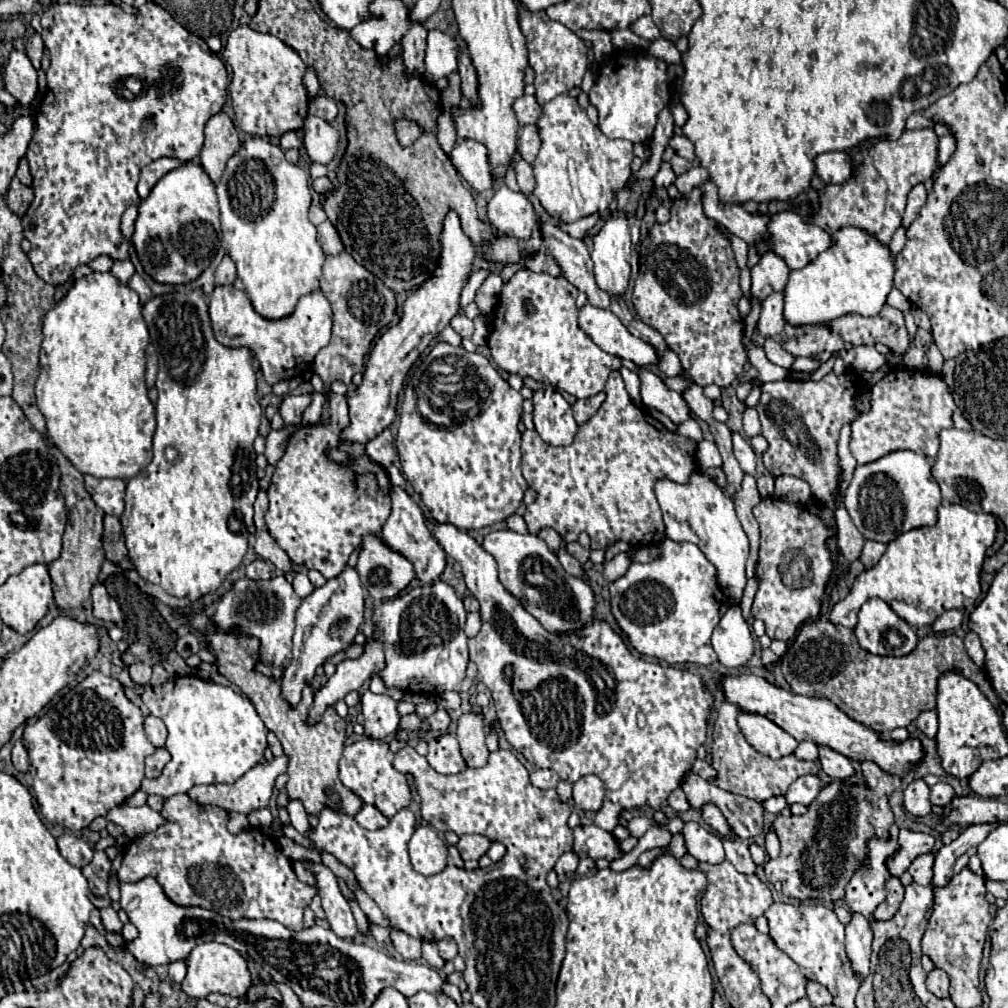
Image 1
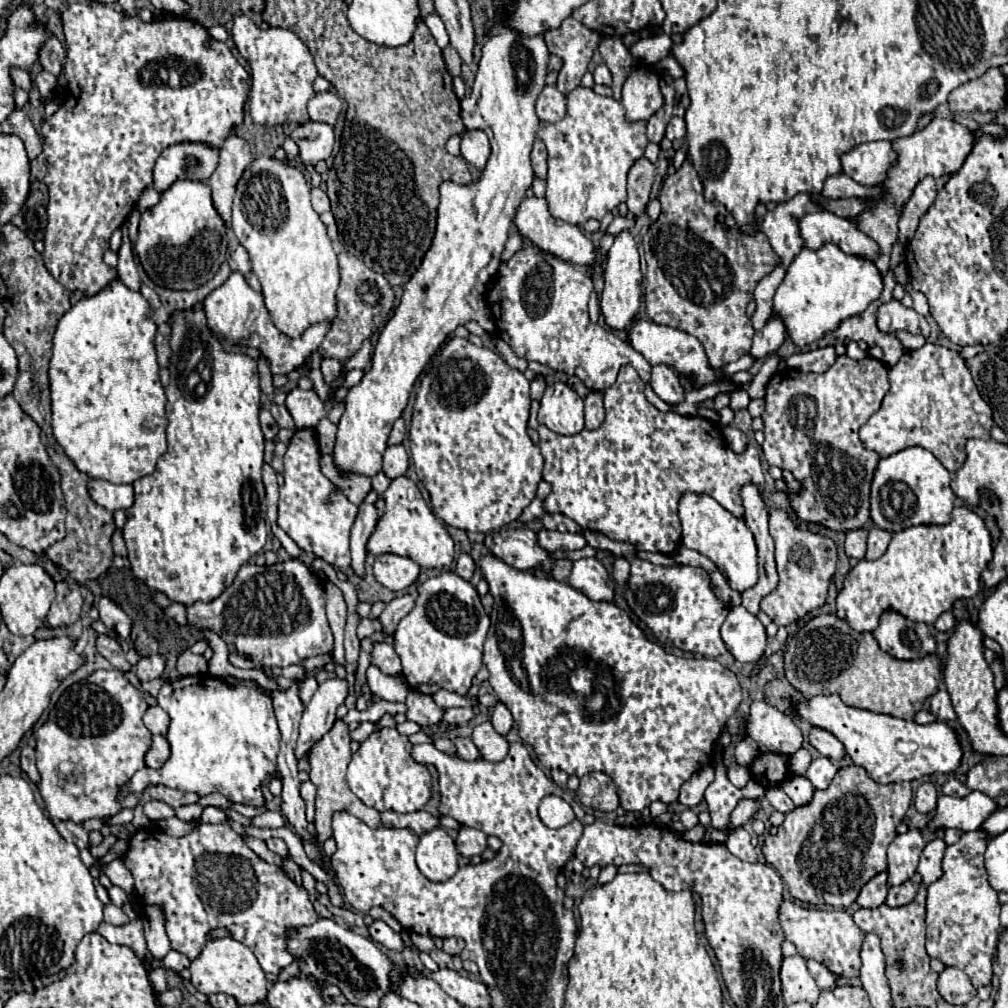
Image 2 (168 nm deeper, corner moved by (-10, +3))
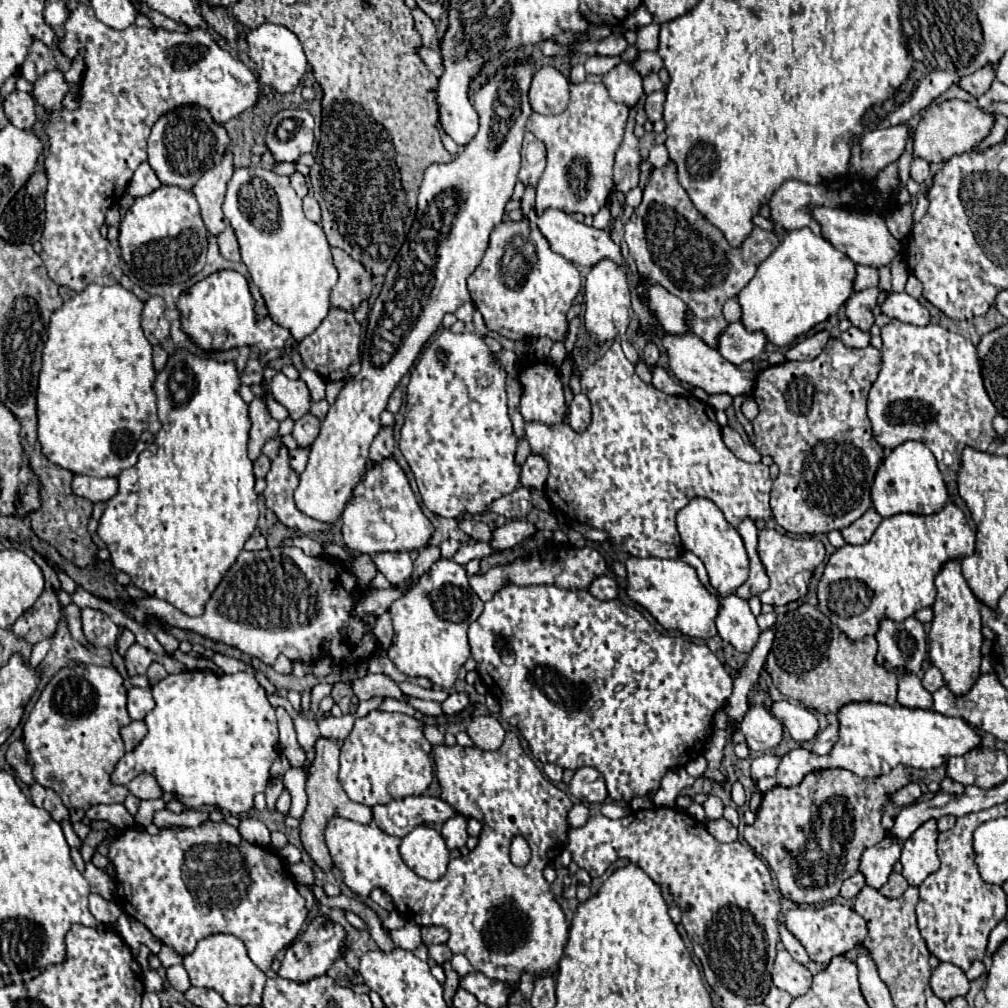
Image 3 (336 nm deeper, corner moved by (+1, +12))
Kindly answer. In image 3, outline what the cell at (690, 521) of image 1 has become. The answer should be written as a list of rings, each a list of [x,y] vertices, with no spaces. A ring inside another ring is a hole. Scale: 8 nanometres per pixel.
[[[707,498],[691,500],[683,510],[677,514],[677,530],[683,540],[683,548],[693,552],[707,570],[709,584],[715,588],[719,596],[735,594],[735,590],[747,580],[749,576],[749,558],[743,548],[743,540],[731,524],[727,524],[723,512]]]

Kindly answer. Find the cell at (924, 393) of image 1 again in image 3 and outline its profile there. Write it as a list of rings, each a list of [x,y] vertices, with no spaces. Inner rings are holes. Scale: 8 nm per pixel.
[[[901,320],[883,326],[881,338],[883,368],[871,386],[867,408],[875,440],[885,450],[909,440],[923,442],[935,454],[941,472],[951,470],[943,462],[945,452],[953,456],[955,466],[961,464],[959,452],[967,446],[985,452],[997,436],[991,424],[997,408],[983,386],[975,344],[937,324],[913,326]]]

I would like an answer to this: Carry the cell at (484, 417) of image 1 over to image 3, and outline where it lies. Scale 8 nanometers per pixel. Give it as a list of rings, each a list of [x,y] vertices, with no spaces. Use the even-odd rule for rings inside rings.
[[[441,330],[421,352],[407,386],[405,424],[401,428],[399,448],[415,474],[423,504],[433,514],[443,518],[457,518],[463,512],[471,516],[483,514],[493,500],[517,488],[521,468],[515,464],[517,438],[507,416],[505,376],[505,370],[477,334],[451,334],[449,330]]]

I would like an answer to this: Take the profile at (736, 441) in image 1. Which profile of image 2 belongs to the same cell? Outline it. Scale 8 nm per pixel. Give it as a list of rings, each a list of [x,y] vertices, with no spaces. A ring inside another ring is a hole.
[[[624,365],[618,373],[616,383],[604,389],[606,419],[596,431],[582,431],[574,437],[562,437],[538,427],[540,451],[544,457],[542,479],[552,485],[552,493],[544,499],[546,513],[562,513],[574,519],[582,529],[604,533],[612,541],[634,543],[640,551],[672,555],[680,547],[680,521],[678,521],[678,499],[686,491],[708,493],[730,513],[742,517],[740,487],[746,481],[754,481],[760,489],[764,487],[764,473],[760,463],[758,447],[748,445],[742,455],[730,451],[720,437],[720,429],[702,417],[682,417],[678,413],[662,413],[646,401],[638,373]]]

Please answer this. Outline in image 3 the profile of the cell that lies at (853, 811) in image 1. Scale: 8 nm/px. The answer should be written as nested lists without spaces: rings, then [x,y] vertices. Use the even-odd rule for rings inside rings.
[[[903,764],[895,766],[889,774],[879,778],[859,778],[857,774],[843,768],[809,772],[799,786],[773,786],[769,792],[765,792],[757,810],[757,818],[751,826],[745,826],[743,836],[775,872],[779,890],[787,900],[795,904],[821,904],[833,900],[839,894],[843,880],[857,872],[859,856],[863,854],[863,850],[885,838],[887,832],[881,826],[881,816],[887,804],[887,796],[905,786],[909,780],[909,768],[905,768]]]

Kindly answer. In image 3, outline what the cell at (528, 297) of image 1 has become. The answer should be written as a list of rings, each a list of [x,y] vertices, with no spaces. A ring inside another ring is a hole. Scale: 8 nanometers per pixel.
[[[523,216],[519,222],[503,220],[493,228],[483,262],[467,278],[467,288],[489,330],[509,340],[549,336],[557,342],[565,340],[565,314],[581,288],[581,274],[573,262],[553,252],[541,230]]]

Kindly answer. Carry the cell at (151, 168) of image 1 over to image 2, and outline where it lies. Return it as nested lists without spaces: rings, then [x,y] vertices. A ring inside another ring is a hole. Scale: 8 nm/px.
[[[178,143],[164,149],[154,167],[154,189],[166,191],[178,179],[208,181],[214,165],[218,163],[218,151],[206,145]]]

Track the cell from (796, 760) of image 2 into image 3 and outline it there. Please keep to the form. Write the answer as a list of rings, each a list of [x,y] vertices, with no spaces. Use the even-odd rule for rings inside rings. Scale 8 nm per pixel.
[[[761,754],[751,762],[751,778],[757,782],[765,776],[775,776],[779,766],[779,756],[775,754]]]

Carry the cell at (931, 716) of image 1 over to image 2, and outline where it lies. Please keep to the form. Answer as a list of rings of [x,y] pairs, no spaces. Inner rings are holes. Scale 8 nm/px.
[[[940,689],[934,697],[930,697],[930,713],[936,715],[938,721],[944,721],[944,723],[956,719],[952,703],[950,703],[950,695],[946,689]]]

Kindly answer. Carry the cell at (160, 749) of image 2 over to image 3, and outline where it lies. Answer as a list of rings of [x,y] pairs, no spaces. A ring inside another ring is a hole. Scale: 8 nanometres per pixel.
[[[131,722],[131,724],[123,726],[121,738],[123,738],[125,750],[131,752],[131,748],[135,748],[135,744],[139,744],[139,740],[143,740],[145,734],[147,734],[147,726],[143,722]]]

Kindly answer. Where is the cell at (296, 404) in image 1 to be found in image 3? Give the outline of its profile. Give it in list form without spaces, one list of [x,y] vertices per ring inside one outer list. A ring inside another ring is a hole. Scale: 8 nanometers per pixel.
[[[277,372],[271,380],[271,396],[289,410],[293,420],[299,420],[311,406],[307,384],[303,380],[289,380],[281,372]]]

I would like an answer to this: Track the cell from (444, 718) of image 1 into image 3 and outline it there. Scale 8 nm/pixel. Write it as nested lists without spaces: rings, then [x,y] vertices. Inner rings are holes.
[[[455,692],[455,694],[451,694],[451,696],[449,696],[441,706],[443,706],[443,712],[445,712],[445,714],[453,716],[453,714],[461,712],[467,704],[469,704],[467,694],[463,694],[463,692]]]

